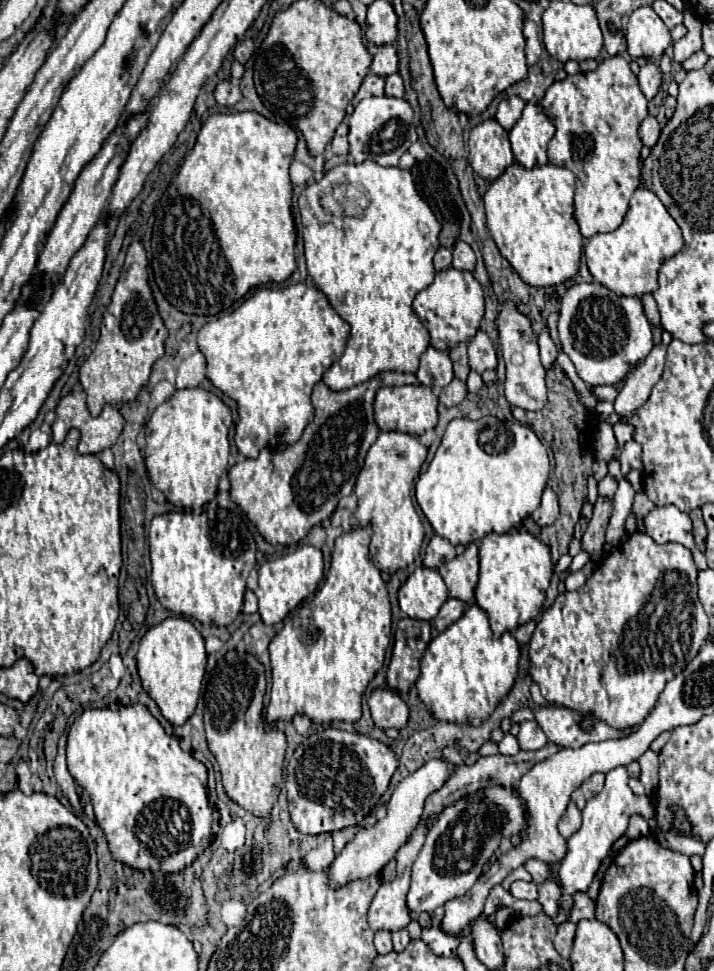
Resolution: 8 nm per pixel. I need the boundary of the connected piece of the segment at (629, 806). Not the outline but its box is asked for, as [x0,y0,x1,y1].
[554,765,654,925]

